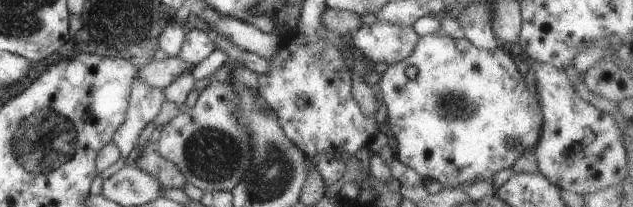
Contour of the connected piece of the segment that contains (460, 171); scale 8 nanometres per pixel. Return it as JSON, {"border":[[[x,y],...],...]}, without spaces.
{"border":[[[439,34],[420,36],[415,50],[401,62],[389,65],[389,68],[380,76],[378,82],[381,92],[383,92],[382,99],[388,108],[388,126],[395,136],[396,158],[403,164],[413,168],[422,178],[431,178],[432,181],[441,182],[447,188],[465,185],[477,180],[481,181],[482,179],[489,181],[495,173],[503,169],[511,169],[524,152],[533,151],[540,137],[539,130],[542,129],[544,123],[542,102],[538,92],[531,92],[531,88],[525,83],[524,76],[521,75],[515,59],[516,57],[513,54],[505,52],[501,47],[493,50],[480,49],[465,37],[456,39],[443,37]]]}

